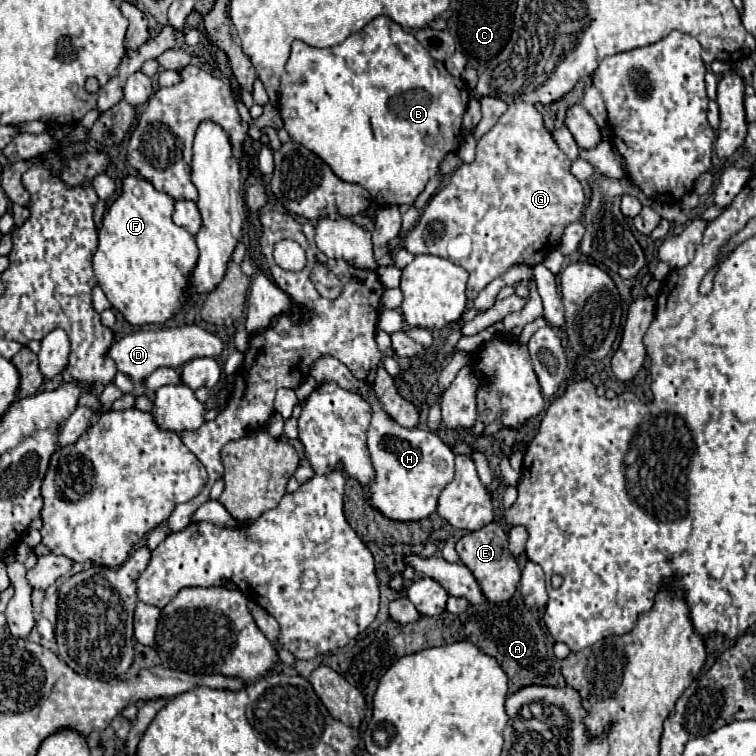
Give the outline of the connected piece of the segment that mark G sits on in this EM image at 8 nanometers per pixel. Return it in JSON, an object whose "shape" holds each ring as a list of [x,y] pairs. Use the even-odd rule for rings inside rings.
{"shape":[[[516,102],[516,104],[510,104],[508,110],[498,118],[498,122],[480,138],[478,142],[478,150],[476,150],[476,160],[472,164],[462,164],[458,170],[452,172],[448,184],[444,184],[432,198],[430,202],[426,204],[420,220],[416,222],[416,226],[406,234],[404,242],[402,242],[402,248],[408,250],[410,254],[418,256],[418,254],[434,254],[434,256],[440,256],[440,258],[446,258],[462,268],[466,268],[470,272],[470,280],[468,280],[468,288],[466,288],[466,294],[470,300],[474,300],[478,296],[478,292],[490,284],[496,276],[500,276],[502,272],[506,272],[512,264],[528,264],[528,266],[536,266],[540,264],[546,254],[550,254],[558,242],[560,242],[560,236],[564,232],[564,228],[570,224],[570,222],[576,222],[580,220],[582,216],[582,210],[586,206],[586,196],[584,196],[584,190],[582,190],[582,184],[570,174],[570,158],[558,148],[558,144],[554,142],[552,134],[544,128],[544,122],[542,122],[542,114],[534,108],[534,104],[530,102]]]}

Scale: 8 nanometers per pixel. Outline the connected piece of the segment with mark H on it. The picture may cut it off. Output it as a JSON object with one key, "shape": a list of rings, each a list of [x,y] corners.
{"shape":[[[320,358],[314,362],[310,376],[316,380],[316,384],[322,382],[336,382],[340,388],[350,390],[370,402],[372,406],[372,422],[368,428],[368,452],[374,466],[374,480],[370,486],[366,486],[366,500],[368,504],[380,512],[382,516],[390,520],[422,520],[436,512],[438,508],[438,496],[440,492],[454,480],[454,452],[430,430],[420,428],[404,428],[400,426],[382,406],[376,392],[364,384],[358,382],[352,372],[338,362],[336,358]]]}

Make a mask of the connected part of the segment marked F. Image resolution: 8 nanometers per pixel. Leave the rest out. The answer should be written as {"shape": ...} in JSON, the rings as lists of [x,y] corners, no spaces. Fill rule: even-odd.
{"shape":[[[126,176],[122,194],[110,204],[98,232],[94,274],[112,308],[134,326],[166,324],[188,300],[188,288],[198,262],[194,236],[172,222],[174,200],[142,178]]]}

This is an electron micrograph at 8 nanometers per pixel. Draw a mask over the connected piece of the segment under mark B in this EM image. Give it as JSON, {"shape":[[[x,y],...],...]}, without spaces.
{"shape":[[[378,16],[370,24],[366,24],[360,32],[352,34],[342,44],[332,46],[332,48],[312,48],[312,46],[304,44],[304,42],[294,42],[290,58],[286,62],[286,70],[282,74],[278,110],[280,110],[280,116],[284,120],[284,128],[290,134],[290,138],[294,142],[306,146],[314,154],[318,154],[334,170],[334,174],[338,178],[342,178],[344,182],[364,186],[378,206],[394,206],[394,204],[400,206],[400,204],[414,204],[414,200],[422,194],[428,180],[434,174],[440,172],[442,160],[450,152],[456,152],[460,148],[460,142],[462,142],[462,116],[466,112],[466,102],[462,98],[462,92],[456,88],[454,76],[444,68],[442,62],[436,62],[428,54],[428,50],[408,30],[404,30],[400,24],[392,22],[386,16]]]}

